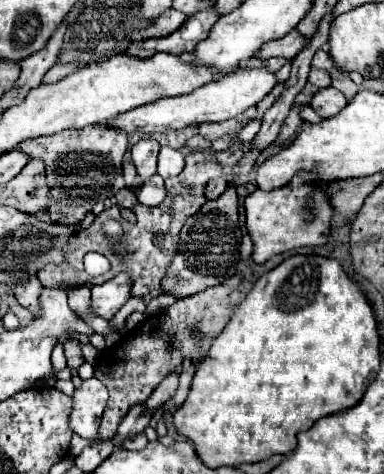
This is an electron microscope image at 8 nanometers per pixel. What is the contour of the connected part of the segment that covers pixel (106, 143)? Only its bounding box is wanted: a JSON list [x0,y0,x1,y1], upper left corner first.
[16,126,128,224]

